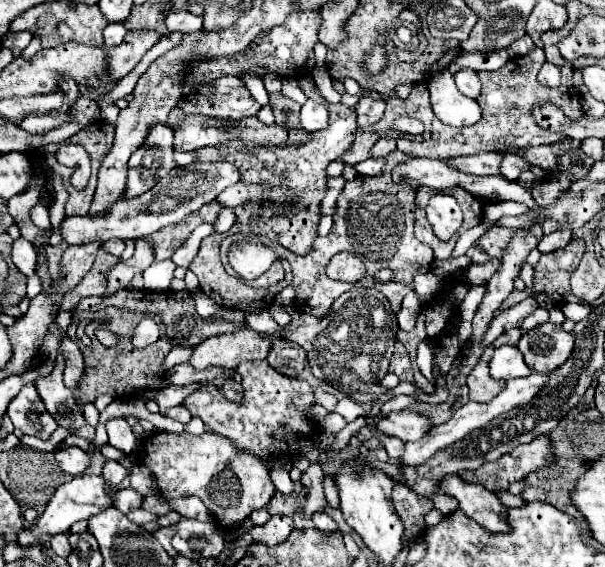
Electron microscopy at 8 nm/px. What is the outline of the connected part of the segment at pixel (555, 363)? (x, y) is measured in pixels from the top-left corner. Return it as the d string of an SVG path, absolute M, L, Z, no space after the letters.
M543 323L535 329L523 333L517 343L517 349L523 353L525 363L533 371L551 373L557 369L565 359L569 359L573 351L575 337L563 331L561 325Z

